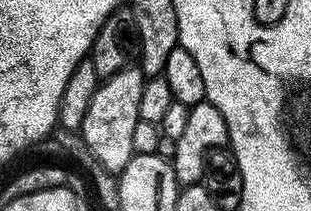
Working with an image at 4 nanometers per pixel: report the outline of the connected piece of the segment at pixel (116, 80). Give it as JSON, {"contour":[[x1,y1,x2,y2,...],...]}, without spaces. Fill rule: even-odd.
{"contour":[[130,66,119,70,111,78,102,80,95,90,95,98,91,98,91,107,87,110,87,118,83,118,80,130,81,141,103,162,108,172,120,174,131,162,134,156,133,137,135,122,139,122,139,97,143,94,146,76,141,73,140,67]]}

